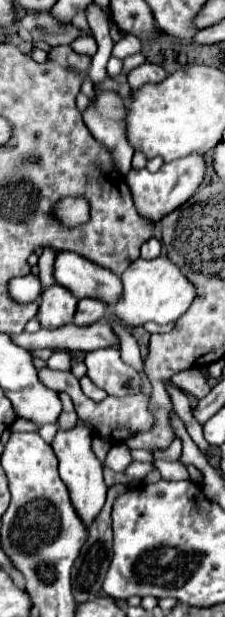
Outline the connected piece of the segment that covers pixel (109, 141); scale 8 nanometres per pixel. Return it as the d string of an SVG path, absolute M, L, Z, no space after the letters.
M95 91L95 97L89 101L87 109L81 113L87 129L95 139L109 147L115 165L121 175L127 175L131 169L133 145L127 139L127 105L115 91Z

